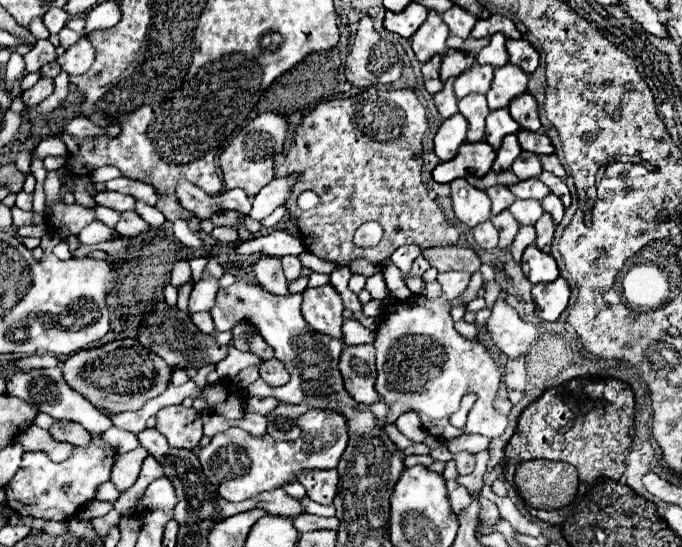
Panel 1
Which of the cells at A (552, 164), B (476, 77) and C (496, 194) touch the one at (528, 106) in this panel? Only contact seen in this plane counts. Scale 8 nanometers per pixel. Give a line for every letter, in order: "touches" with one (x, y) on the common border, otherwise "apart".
A: apart
B: apart
C: apart

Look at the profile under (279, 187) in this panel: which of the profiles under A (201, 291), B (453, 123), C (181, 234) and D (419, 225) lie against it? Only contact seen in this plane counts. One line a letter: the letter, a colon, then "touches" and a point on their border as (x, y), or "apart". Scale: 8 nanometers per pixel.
A: apart
B: apart
C: apart
D: touches (291, 185)

